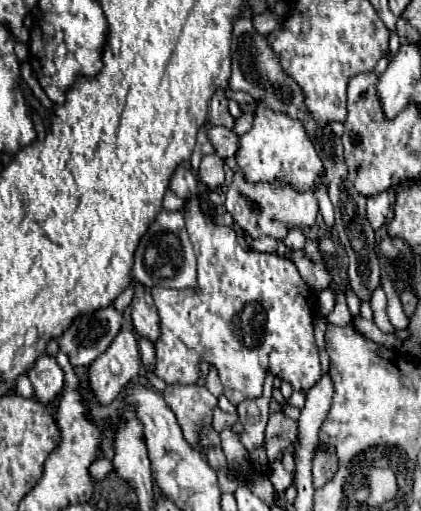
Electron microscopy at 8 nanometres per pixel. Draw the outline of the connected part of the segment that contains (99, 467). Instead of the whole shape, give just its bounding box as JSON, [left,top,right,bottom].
[88,459,112,481]

